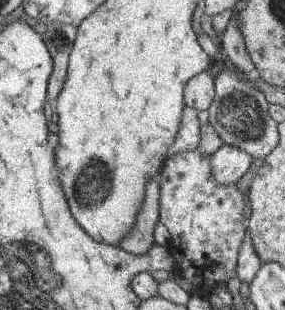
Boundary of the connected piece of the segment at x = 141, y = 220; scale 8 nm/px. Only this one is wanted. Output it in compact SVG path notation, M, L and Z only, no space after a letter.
M160 173L146 184L143 207L136 217L133 229L124 237L121 246L130 254L143 256L156 243L153 238L155 224L160 220Z

